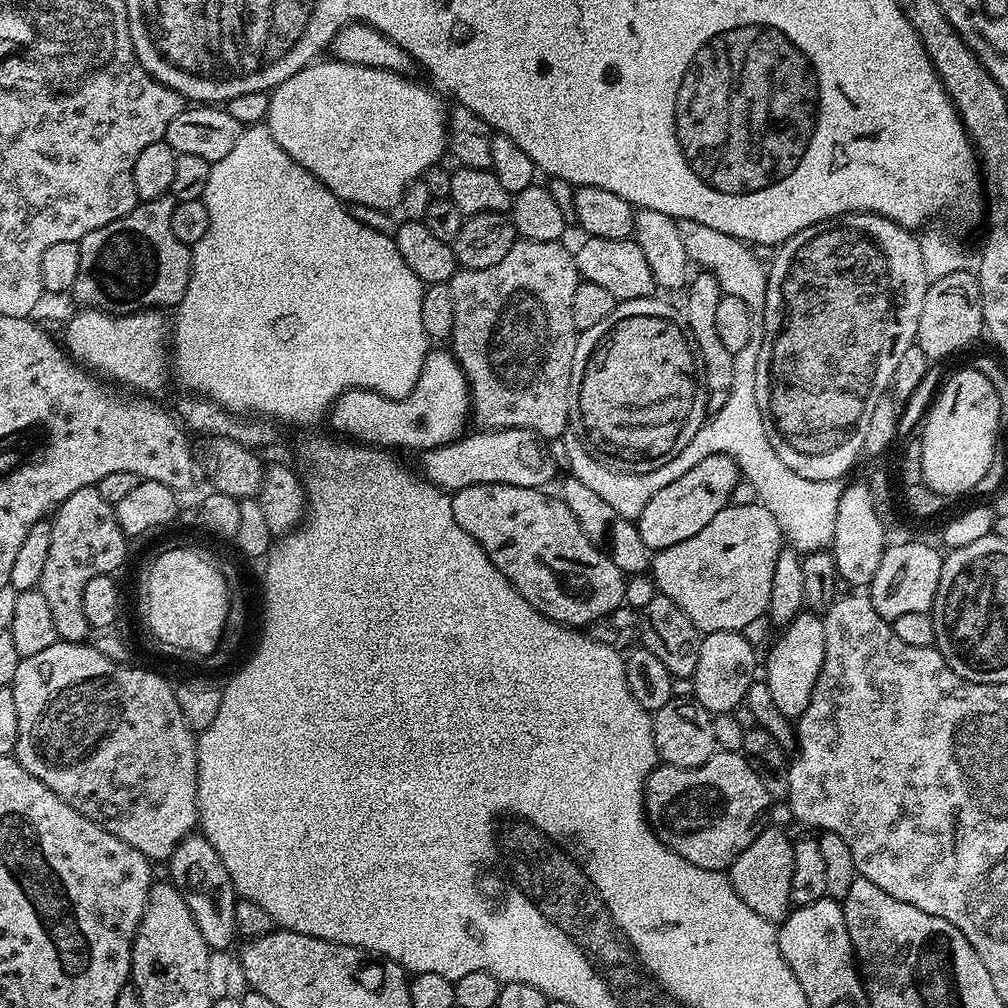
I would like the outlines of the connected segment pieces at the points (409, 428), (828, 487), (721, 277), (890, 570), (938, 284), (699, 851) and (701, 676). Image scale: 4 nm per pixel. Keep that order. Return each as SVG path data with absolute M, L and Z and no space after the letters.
M448 350L445 352L429 351L428 356L424 359L422 374L418 378L414 390L410 390L410 394L404 399L395 402L376 402L380 404L364 404L364 399L366 399L364 389L349 388L332 403L330 409L332 428L336 432L341 432L341 434L336 434L344 438L351 438L364 446L375 446L385 450L400 450L396 448L425 450L442 447L444 444L463 437L466 432L464 427L470 424L469 383L460 364L456 361L456 357Z
M753 334L747 340L745 348L732 353L734 358L734 386L730 386L730 398L722 410L711 413L703 428L690 438L684 449L670 458L666 466L658 466L658 470L649 472L619 472L613 468L602 466L598 458L594 458L580 445L580 440L572 431L565 431L562 437L564 456L568 459L571 479L583 482L589 490L594 490L613 510L618 510L622 518L639 520L642 510L646 510L646 502L670 486L670 482L678 482L682 474L692 467L698 466L702 458L710 458L710 454L726 454L734 458L740 468L741 477L753 484L756 499L774 514L783 539L801 554L818 552L827 549L832 543L835 518L838 515L838 504L844 492L845 481L807 480L802 474L794 474L778 454L770 446L770 438L766 438L766 426L762 426L762 410L758 410L756 397L756 367L758 354L762 350L762 335Z
M681 220L678 223L678 234L682 234L682 246L686 246L689 261L697 269L712 272L714 278L720 283L723 295L742 298L742 302L746 302L746 306L752 311L753 317L763 317L768 289L768 268L765 261L763 264L752 253L755 251L749 245L730 234L722 234L722 230L702 226L702 222Z
M908 540L905 544L889 543L866 595L871 598L874 610L889 622L911 612L931 613L943 565L942 552L928 544L919 544L916 540Z
M968 270L948 273L929 283L926 302L922 302L922 318L918 318L915 342L929 361L944 360L947 356L970 347L979 336L985 335L980 281L970 273Z
M718 750L697 768L675 768L661 763L648 773L648 779L644 781L644 814L656 837L667 848L673 848L678 855L686 858L686 862L715 872L729 868L734 858L738 858L738 854L750 846L758 831L756 819L769 811L769 805L766 786L758 782L758 774L750 770L747 758L739 751Z
M710 632L701 639L698 666L691 676L694 698L713 714L732 712L743 705L747 690L758 676L757 649L746 642L743 632Z

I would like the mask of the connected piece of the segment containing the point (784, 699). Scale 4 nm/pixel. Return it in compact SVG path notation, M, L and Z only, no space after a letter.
M805 610L783 625L779 632L767 649L768 665L765 668L763 665L762 676L782 714L798 718L806 706L810 706L810 694L814 694L814 686L822 674L822 662L826 658L826 630L823 619L815 611Z

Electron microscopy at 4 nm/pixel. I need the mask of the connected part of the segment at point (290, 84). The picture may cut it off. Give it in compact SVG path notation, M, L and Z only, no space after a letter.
M335 58L323 60L307 64L305 68L298 70L298 74L286 78L286 82L282 82L277 88L272 89L268 97L266 127L278 142L278 146L282 146L282 150L286 150L286 154L290 154L290 158L294 158L294 162L298 162L306 170L310 170L310 174L314 174L314 178L318 178L318 182L325 184L339 200L344 201L345 205L361 204L364 208L392 208L403 198L404 191L419 176L421 179L431 168L437 167L443 161L440 160L443 156L446 156L448 147L448 112L446 107L444 108L443 102L440 101L441 93L439 91L436 91L437 93L431 92L426 85L419 84L416 80L411 80L413 78L411 75L392 72L388 68L358 66Z

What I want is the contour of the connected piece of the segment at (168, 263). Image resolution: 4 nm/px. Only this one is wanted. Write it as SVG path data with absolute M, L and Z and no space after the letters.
M169 194L137 203L136 208L130 210L130 214L114 222L106 222L106 226L98 230L90 230L90 234L79 240L80 265L71 295L76 296L80 306L97 308L99 312L111 312L113 316L124 316L127 312L172 310L180 305L190 282L192 254L189 245L178 242L170 226L170 217L174 214L176 202Z

